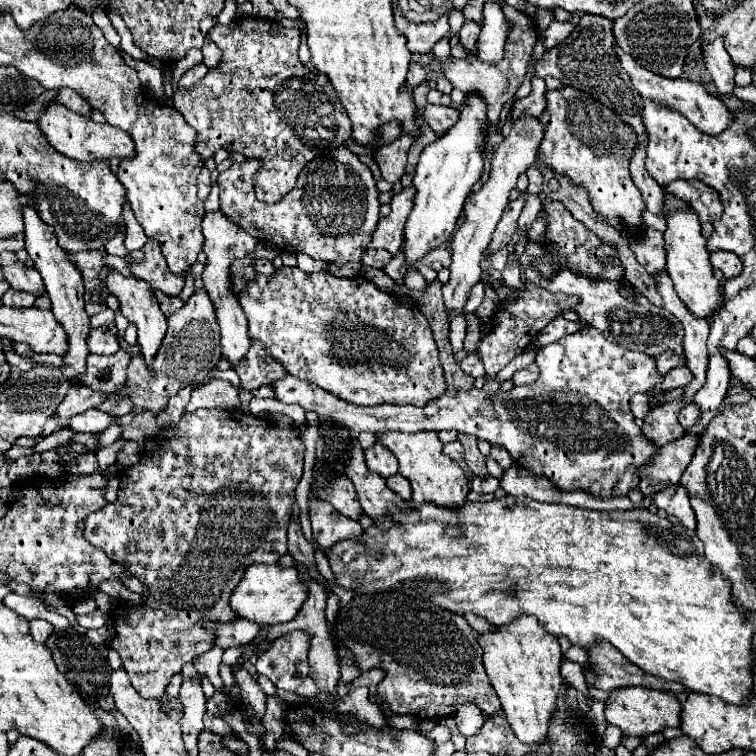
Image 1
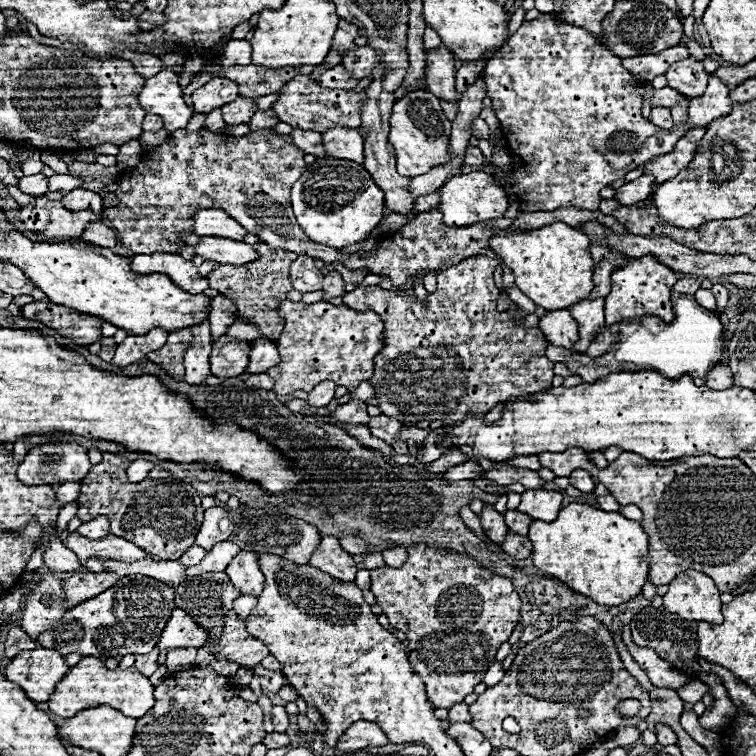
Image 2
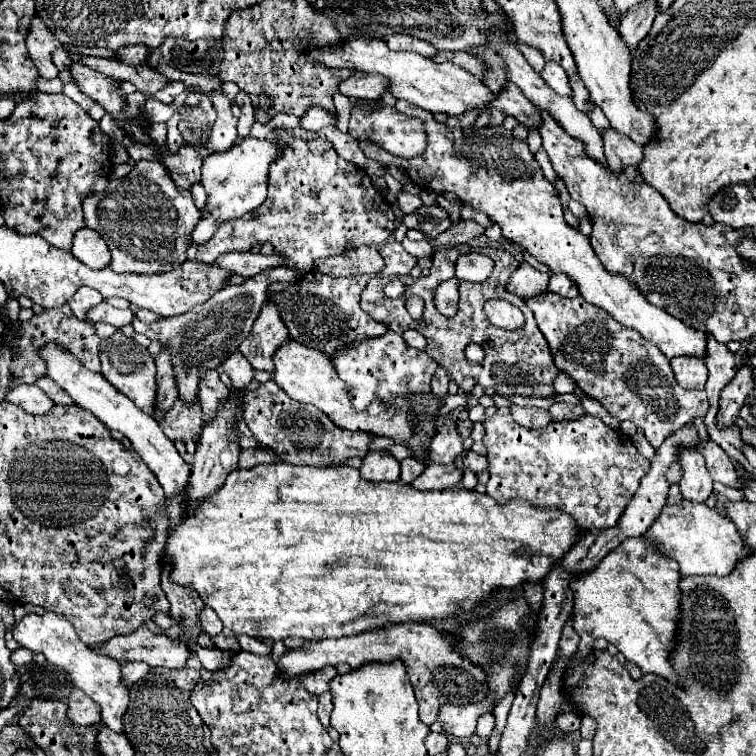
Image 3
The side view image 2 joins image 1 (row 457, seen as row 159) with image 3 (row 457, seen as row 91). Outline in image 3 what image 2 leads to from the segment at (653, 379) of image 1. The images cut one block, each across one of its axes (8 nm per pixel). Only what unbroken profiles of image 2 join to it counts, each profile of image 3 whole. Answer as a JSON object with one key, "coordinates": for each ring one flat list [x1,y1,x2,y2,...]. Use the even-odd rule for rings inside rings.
{"coordinates":[[498,408,496,416,484,420,484,446,488,450,488,472,490,480,486,484,486,494,496,502,508,500,524,500,534,508,560,508,568,516,574,518,578,532,592,530,608,530,620,522,624,508,636,494,636,488,642,476,648,472,650,462,638,454,634,442,618,430,606,426,602,420,586,414,580,420,572,422,550,422,546,428,524,428,512,420,510,408],[712,440,708,442,700,442,698,444,698,452,702,452,706,456,706,464,708,464,708,470,710,470,710,476,712,480,716,482,722,482,726,486,734,486,734,488,740,488,740,476,736,474,728,454]]}

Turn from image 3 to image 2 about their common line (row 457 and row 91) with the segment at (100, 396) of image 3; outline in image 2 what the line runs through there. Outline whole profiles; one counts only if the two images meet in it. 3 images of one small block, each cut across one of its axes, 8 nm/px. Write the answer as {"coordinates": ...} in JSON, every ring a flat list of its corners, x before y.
{"coordinates":[[162,70,148,78,138,94,138,102,148,114,160,116,164,120,164,130,168,132,184,128,194,116,194,110,188,108,182,98,178,76,172,70]]}

